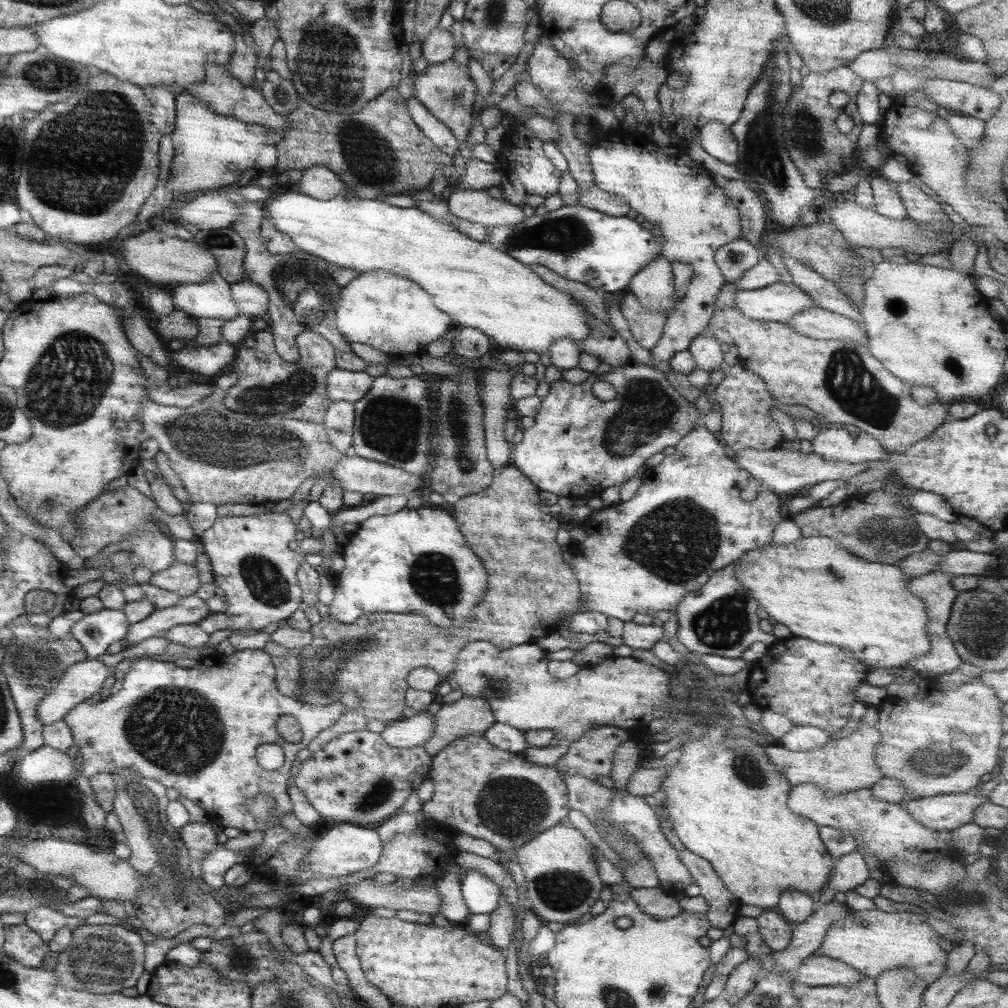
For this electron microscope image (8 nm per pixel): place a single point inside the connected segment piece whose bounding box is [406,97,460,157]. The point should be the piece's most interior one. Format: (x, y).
(437, 132)

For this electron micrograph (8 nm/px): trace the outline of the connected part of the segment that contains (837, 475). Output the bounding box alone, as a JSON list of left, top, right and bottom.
[731,448,868,495]

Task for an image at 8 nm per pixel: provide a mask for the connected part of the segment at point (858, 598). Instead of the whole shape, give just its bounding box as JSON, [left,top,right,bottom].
[735,537,931,669]

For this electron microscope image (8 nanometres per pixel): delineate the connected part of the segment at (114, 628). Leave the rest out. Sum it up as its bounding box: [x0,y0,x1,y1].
[70,608,130,660]

